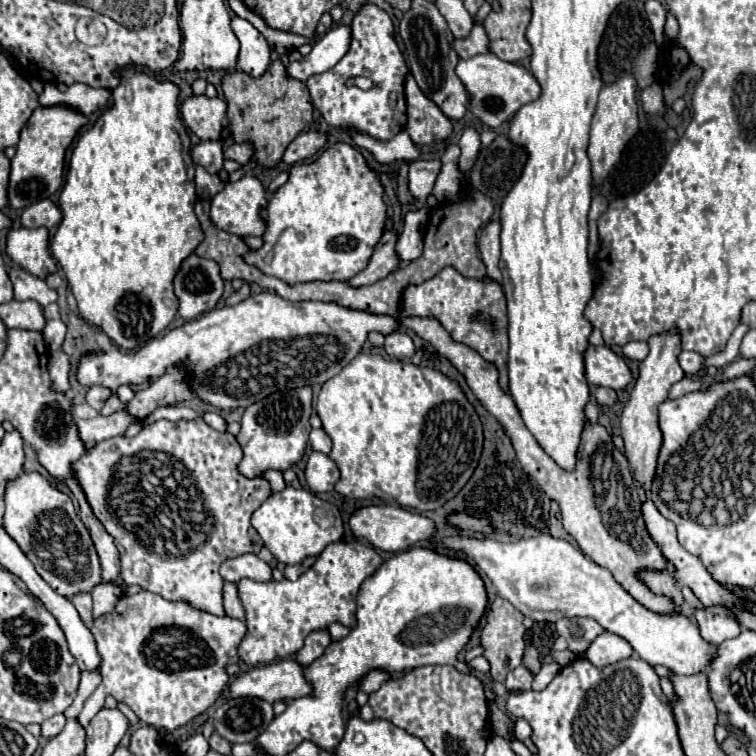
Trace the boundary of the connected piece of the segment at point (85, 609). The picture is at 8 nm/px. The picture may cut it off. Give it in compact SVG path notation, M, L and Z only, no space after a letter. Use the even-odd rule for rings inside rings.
M90 592L72 594L70 600L76 606L76 610L80 612L80 618L90 626L92 624L92 596L90 596Z

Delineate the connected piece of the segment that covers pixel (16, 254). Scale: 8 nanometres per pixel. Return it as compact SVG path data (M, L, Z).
M10 228L6 236L6 254L42 280L56 272L56 260L48 248L46 228Z

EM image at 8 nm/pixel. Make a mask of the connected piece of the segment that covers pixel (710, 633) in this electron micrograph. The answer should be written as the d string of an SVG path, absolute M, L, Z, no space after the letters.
M696 610L694 614L700 634L706 642L710 644L720 644L728 638L736 638L740 634L740 624L736 622L736 618L730 616L716 616L712 612L704 612L704 610Z

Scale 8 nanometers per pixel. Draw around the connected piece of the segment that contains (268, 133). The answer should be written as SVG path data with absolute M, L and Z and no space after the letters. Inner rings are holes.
M274 60L270 68L260 76L252 78L242 70L224 74L222 92L228 104L228 128L232 138L242 144L250 140L254 144L254 160L262 166L276 166L286 146L312 124L312 102L304 82L288 78L282 60Z

